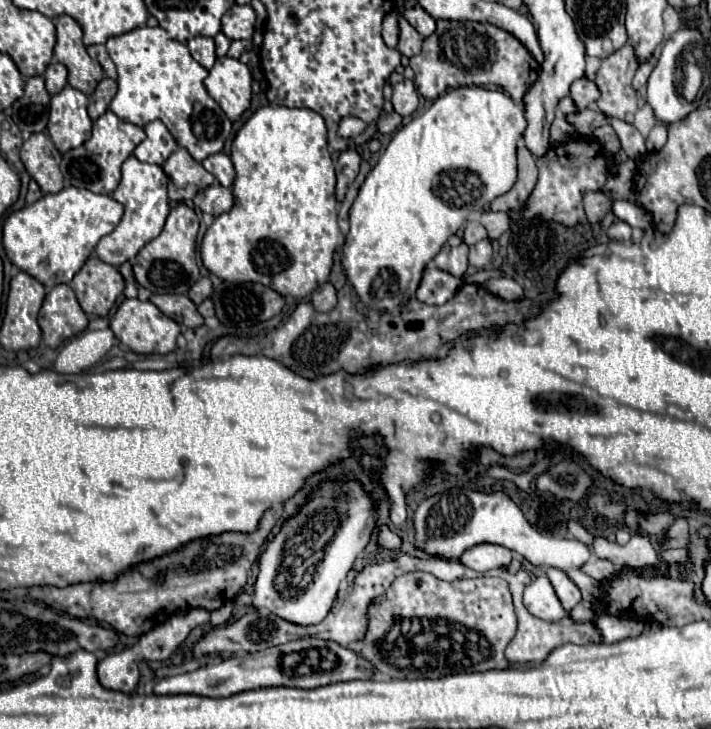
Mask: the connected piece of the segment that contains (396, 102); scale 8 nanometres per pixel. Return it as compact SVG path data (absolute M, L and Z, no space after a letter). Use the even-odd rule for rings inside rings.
M403 79L401 83L393 85L393 107L399 115L411 115L419 105L419 95L411 79Z

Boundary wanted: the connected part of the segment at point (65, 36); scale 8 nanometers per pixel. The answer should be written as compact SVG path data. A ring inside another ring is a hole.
M59 15L55 29L57 29L57 43L55 43L53 55L57 57L59 63L67 67L69 85L83 91L85 95L91 95L97 83L105 75L103 75L101 65L87 55L87 49L81 41L83 31L79 23L73 17Z

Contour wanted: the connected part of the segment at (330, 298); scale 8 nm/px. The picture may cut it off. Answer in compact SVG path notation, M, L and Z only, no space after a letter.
M331 283L321 285L319 289L315 289L315 293L311 295L311 305L315 309L319 309L319 313L329 313L337 303L337 293L333 289Z

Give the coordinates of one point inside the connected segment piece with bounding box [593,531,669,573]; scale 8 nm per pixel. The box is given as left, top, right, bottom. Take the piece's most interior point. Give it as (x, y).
(639, 552)

